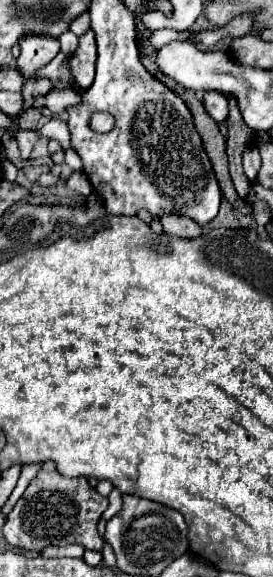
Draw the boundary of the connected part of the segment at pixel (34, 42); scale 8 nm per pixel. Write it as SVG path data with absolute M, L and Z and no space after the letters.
M23 36L19 38L21 56L17 58L17 68L25 74L25 78L35 76L35 70L49 64L59 52L59 40L47 36Z

